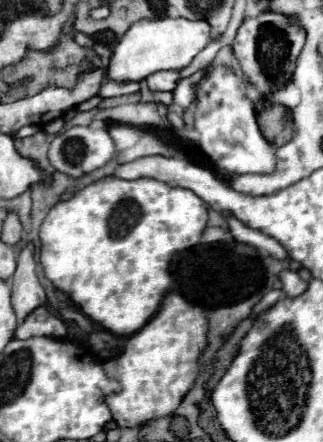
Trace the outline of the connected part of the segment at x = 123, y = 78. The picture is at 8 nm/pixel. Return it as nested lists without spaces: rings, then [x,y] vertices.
[[[142,18],[134,22],[122,36],[122,40],[112,50],[106,76],[114,82],[142,82],[150,74],[158,70],[182,70],[186,68],[194,56],[206,48],[210,42],[210,26],[208,22],[188,22],[184,18],[162,18],[150,20]]]

